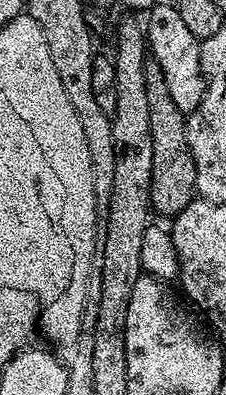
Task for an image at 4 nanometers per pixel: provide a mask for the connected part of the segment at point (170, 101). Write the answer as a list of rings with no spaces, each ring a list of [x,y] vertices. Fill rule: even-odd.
[[[151,58],[146,62],[146,99],[150,106],[150,138],[154,142],[154,174],[152,175],[152,210],[160,212],[167,218],[174,218],[192,201],[197,199],[196,171],[194,170],[194,154],[190,154],[190,142],[188,141],[188,122],[186,113],[178,110],[174,98],[170,98],[170,90],[166,86],[166,78],[162,78],[162,66]]]

